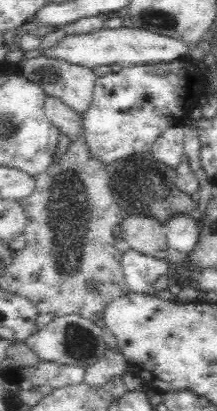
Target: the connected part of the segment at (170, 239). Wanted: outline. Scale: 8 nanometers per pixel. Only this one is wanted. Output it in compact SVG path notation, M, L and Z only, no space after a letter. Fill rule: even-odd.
M179 214L164 223L167 245L181 254L191 253L197 245L201 226L190 215Z

